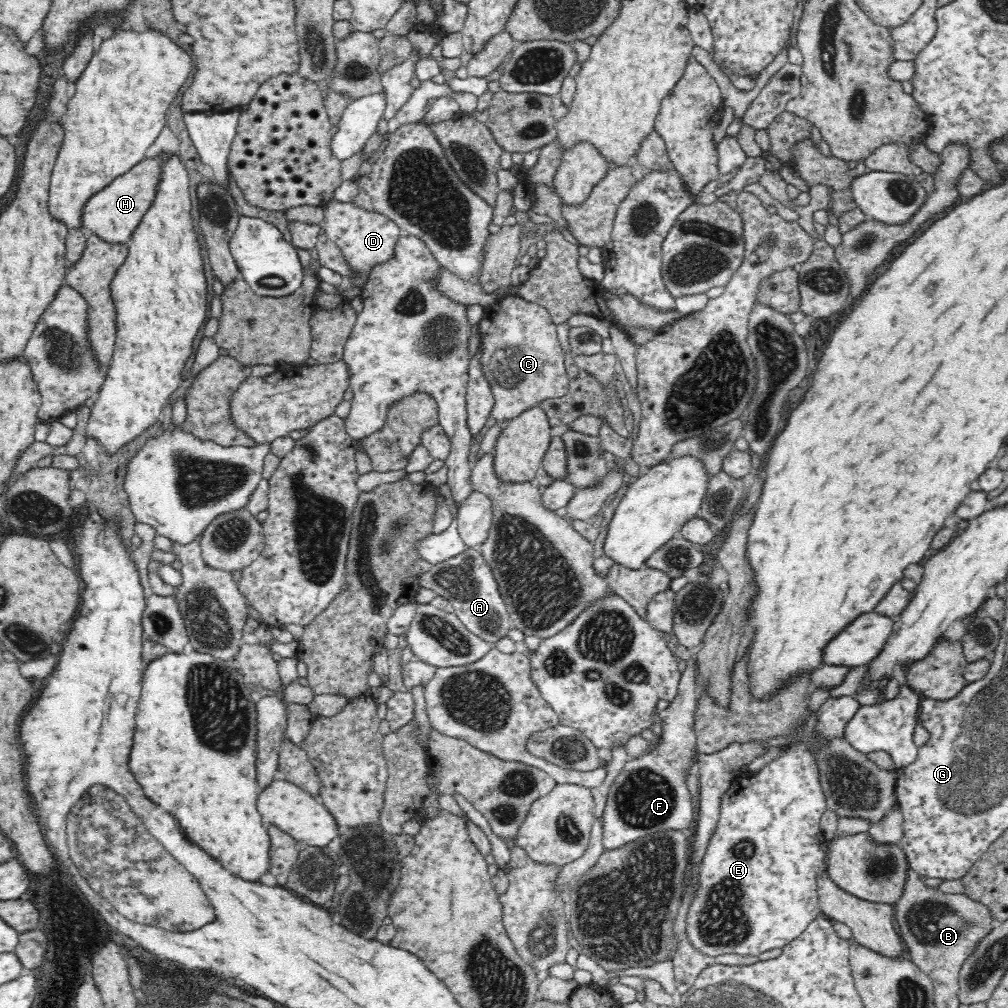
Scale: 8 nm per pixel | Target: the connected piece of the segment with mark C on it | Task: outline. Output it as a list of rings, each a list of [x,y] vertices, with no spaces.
[[[522,298],[503,300],[500,304],[485,309],[485,316],[479,323],[480,341],[484,343],[483,365],[496,402],[491,415],[498,421],[512,420],[525,410],[536,407],[544,400],[562,401],[569,392],[565,350],[560,347],[556,325],[548,309],[532,305]]]

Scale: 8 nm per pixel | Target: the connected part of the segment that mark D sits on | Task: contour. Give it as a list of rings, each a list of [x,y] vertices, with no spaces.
[[[332,200],[324,205],[324,221],[321,227],[327,238],[334,242],[342,252],[351,276],[345,278],[352,286],[362,289],[371,277],[374,266],[387,264],[395,254],[395,247],[403,234],[401,229],[390,219],[375,211],[363,210],[353,202],[345,203]]]

